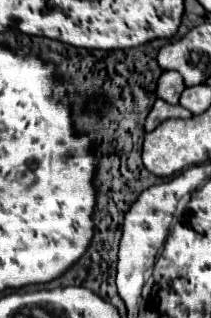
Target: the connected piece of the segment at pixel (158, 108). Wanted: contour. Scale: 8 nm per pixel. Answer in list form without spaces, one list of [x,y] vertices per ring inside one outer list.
[[[158,98],[158,100],[154,102],[148,118],[146,118],[144,130],[146,130],[146,132],[152,132],[162,120],[168,120],[168,118],[188,118],[188,116],[192,116],[192,114],[190,114],[186,108],[182,108],[180,104],[172,106],[172,104],[162,102],[162,100]]]

